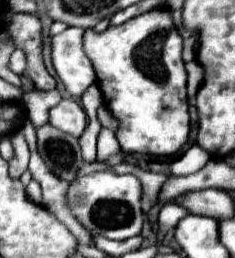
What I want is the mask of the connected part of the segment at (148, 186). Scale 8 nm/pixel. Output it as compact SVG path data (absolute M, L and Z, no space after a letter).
M122 163L122 165L114 167L114 171L116 173L132 173L140 179L140 183L142 183L142 211L148 213L152 209L152 205L156 205L156 195L158 195L158 189L162 187L162 181L166 181L166 175L146 171L142 167L130 165L130 163Z

